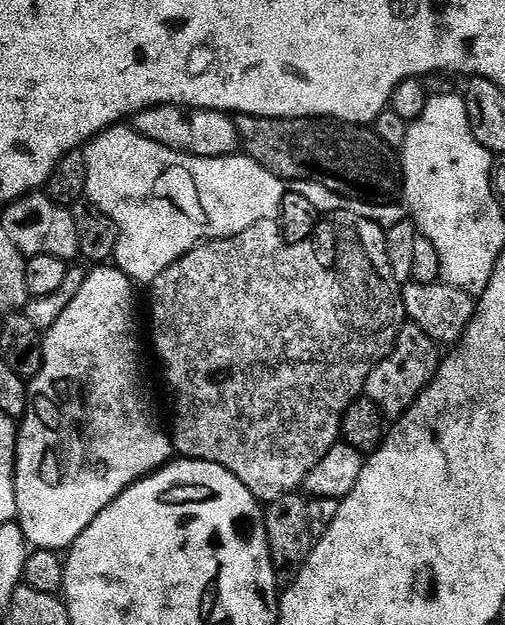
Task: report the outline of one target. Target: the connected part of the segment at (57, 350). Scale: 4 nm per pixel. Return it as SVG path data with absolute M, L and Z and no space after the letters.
M96 266L85 275L82 290L74 294L70 306L62 310L58 322L50 326L42 336L42 362L38 374L33 376L27 385L28 405L25 408L23 419L18 424L16 437L16 520L27 543L33 549L40 549L53 553L63 553L71 548L75 540L80 537L82 530L118 498L134 482L143 476L151 476L153 472L163 468L169 460L173 459L174 449L172 437L160 425L156 412L152 409L152 400L144 389L144 360L140 357L140 328L136 325L136 292L133 281L129 280L119 268L115 266Z

